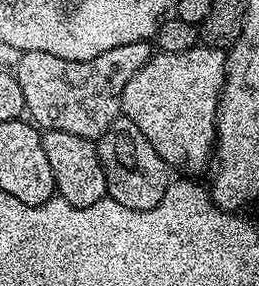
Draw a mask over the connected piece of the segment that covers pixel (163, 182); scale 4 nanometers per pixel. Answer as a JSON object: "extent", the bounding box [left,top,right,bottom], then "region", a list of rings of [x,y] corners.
{"extent":[97,117,173,211],"region":[[[120,117],[105,129],[105,133],[97,140],[101,169],[105,169],[107,194],[110,199],[125,205],[125,209],[144,211],[153,209],[165,197],[165,189],[173,182],[172,168],[160,157],[157,149],[149,145],[149,137],[133,125],[126,117]]]}

